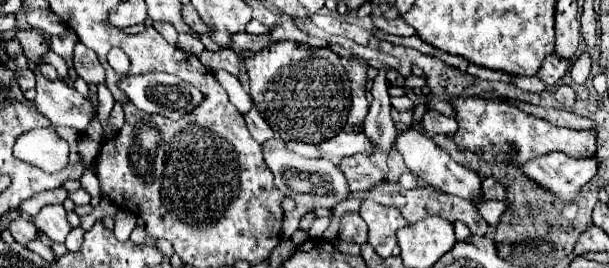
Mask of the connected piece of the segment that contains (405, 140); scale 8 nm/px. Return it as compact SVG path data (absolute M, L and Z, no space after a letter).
M427 111L420 121L420 129L414 129L414 127L408 127L406 131L402 131L392 149L396 149L402 157L404 157L404 163L408 165L410 171L414 171L414 175L418 175L420 179L424 179L428 185L444 193L450 193L453 196L461 197L470 203L474 203L480 211L480 215L486 219L486 222L491 227L497 227L500 222L500 217L507 211L507 202L504 201L484 201L481 199L482 190L481 182L482 178L478 173L474 173L472 169L468 167L462 167L458 165L444 149L440 149L436 143L434 143L434 137L436 135L452 135L456 133L458 129L458 123L452 119L452 117L446 117L438 111Z

